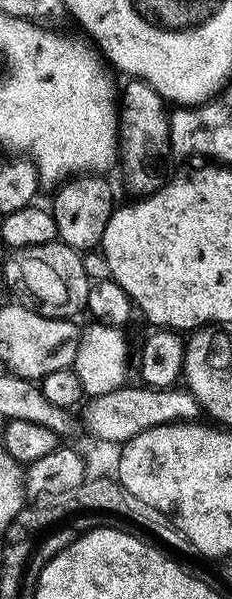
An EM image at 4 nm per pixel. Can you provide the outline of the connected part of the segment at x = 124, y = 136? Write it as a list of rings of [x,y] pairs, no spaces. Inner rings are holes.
[[[131,79],[122,94],[118,114],[118,154],[120,156],[120,174],[125,188],[132,196],[146,196],[155,191],[162,178],[154,174],[151,161],[159,155],[170,152],[170,121],[164,110],[165,103],[154,88],[142,80]]]

